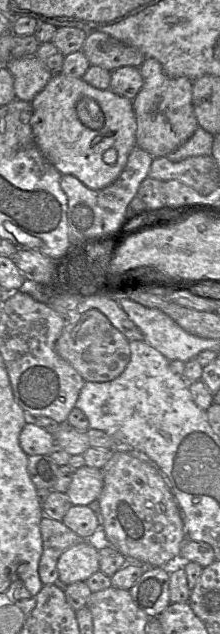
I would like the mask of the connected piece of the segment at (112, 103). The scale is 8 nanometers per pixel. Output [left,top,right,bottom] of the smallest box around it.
[31,72,136,190]

